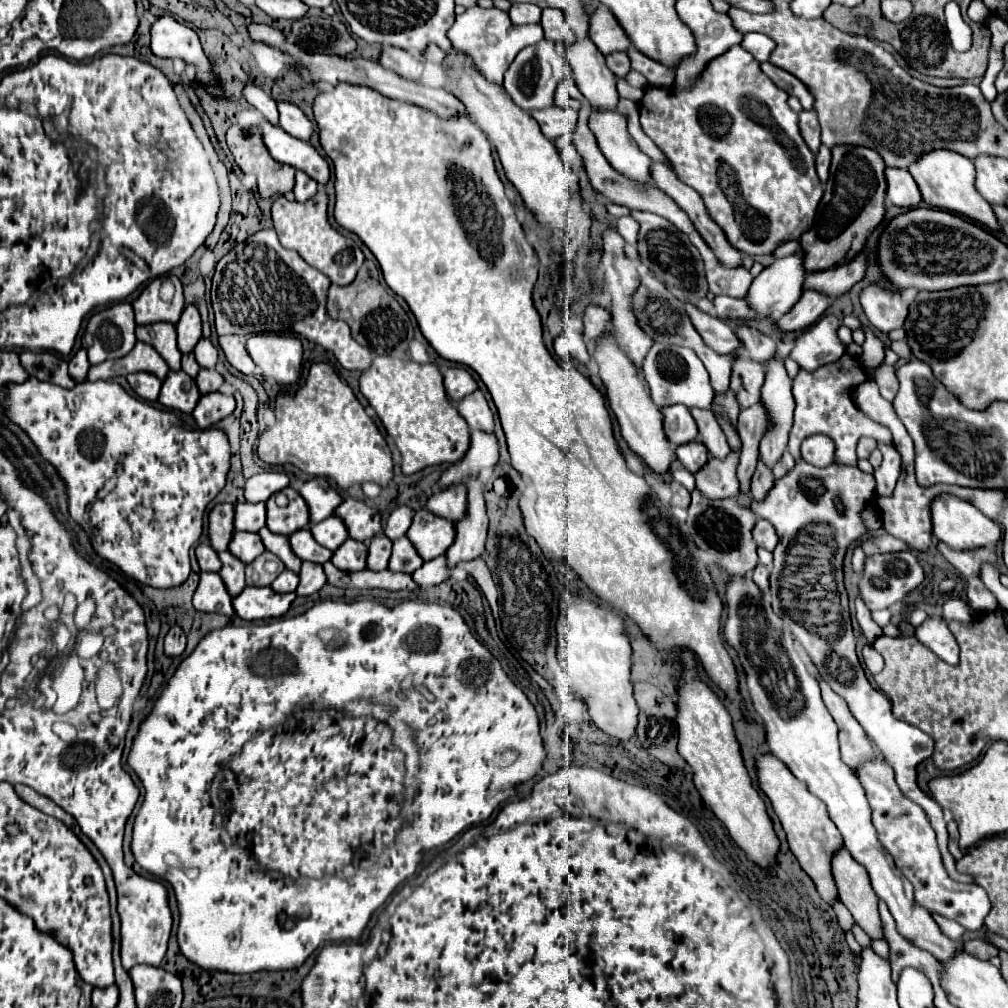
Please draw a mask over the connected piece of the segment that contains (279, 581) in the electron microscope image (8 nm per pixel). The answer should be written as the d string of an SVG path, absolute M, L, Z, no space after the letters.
M284 569L276 579L274 579L274 583L270 585L276 593L292 593L296 587L298 587L298 575L296 573L292 573L292 571L288 571L288 569Z

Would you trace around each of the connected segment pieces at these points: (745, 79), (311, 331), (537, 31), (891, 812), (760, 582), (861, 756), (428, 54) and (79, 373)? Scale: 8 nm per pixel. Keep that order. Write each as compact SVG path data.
M734 45L732 49L728 49L728 53L724 53L724 57L716 57L716 61L710 61L710 65L704 69L700 79L696 79L696 85L692 89L688 89L684 93L674 93L672 89L646 87L646 95L644 95L642 103L640 103L642 105L640 107L640 123L642 123L644 133L664 151L664 155L668 157L672 169L680 177L680 181L684 181L686 185L690 185L694 191L700 193L700 197L704 199L704 205L708 209L708 215L722 227L722 231L728 237L730 245L736 247L742 253L748 253L748 255L770 255L782 243L798 239L804 231L808 231L812 227L818 203L822 199L822 183L820 183L820 179L816 175L814 155L810 153L804 139L800 137L798 115L788 107L786 101L788 101L788 95L782 89L778 89L770 81L770 77L764 77L762 69L760 69L760 63L746 49L742 49L740 45Z
M274 229L258 231L226 253L212 279L212 307L218 337L238 333L278 333L302 335L308 341L332 351L344 369L368 369L370 351L352 339L350 327L326 313L330 279L310 267L296 251L284 249Z
M472 7L466 9L462 15L456 15L454 27L450 29L450 41L454 51L464 53L472 65L476 65L476 69L480 69L480 73L484 73L484 77L488 77L488 81L496 81L496 85L502 85L502 77L508 69L508 65L512 63L512 59L516 57L516 53L520 53L520 49L540 41L544 37L540 23L536 25L512 25L508 13L492 7L492 9L482 9L482 7Z
M876 759L858 769L858 779L866 789L866 797L872 807L872 823L878 831L878 839L884 845L884 849L892 855L902 875L912 883L916 903L920 903L930 913L938 913L958 921L962 927L970 931L980 929L990 911L990 901L986 891L978 885L960 885L948 877L936 845L936 833L926 813L920 809L920 805L908 801L900 793L894 781L892 767L884 759Z
M758 563L758 567L752 571L752 581L760 587L760 591L768 591L768 575L770 571L762 563Z
M820 681L820 687L822 687L822 699L840 731L838 737L840 737L842 761L852 769L852 773L856 773L856 765L860 765L860 761L868 761L868 757L876 757L876 749L872 741L866 737L860 723L852 717L848 705L824 681Z
M428 45L428 49L424 51L424 59L426 59L426 63L444 65L444 57L446 57L446 53L444 53L438 45Z
M80 349L72 359L70 359L70 377L76 383L82 383L84 377L88 377L88 369L90 369L90 361L86 355L86 349Z

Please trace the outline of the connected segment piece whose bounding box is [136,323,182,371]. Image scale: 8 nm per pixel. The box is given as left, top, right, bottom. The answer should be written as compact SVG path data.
M154 323L154 325L142 325L136 327L138 341L144 341L152 345L162 359L168 363L170 371L180 371L180 359L182 353L176 345L176 327L172 323Z

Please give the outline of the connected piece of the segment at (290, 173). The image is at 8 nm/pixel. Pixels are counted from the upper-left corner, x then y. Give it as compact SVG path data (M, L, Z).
M232 125L226 133L226 141L228 141L228 147L238 167L244 173L256 175L258 193L262 197L284 195L294 189L296 169L272 159L272 155L268 153L260 137L260 131L242 129L240 125Z

